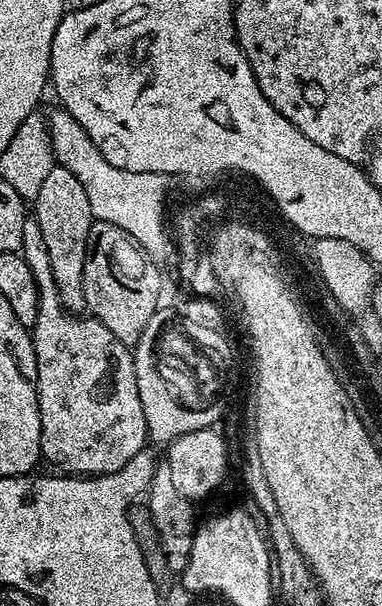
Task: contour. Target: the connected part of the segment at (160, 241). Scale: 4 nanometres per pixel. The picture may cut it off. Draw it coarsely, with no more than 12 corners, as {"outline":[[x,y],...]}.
{"outline":[[69,112],[49,115],[54,162],[91,218],[125,229],[153,262],[173,255],[168,176],[101,157]]}

